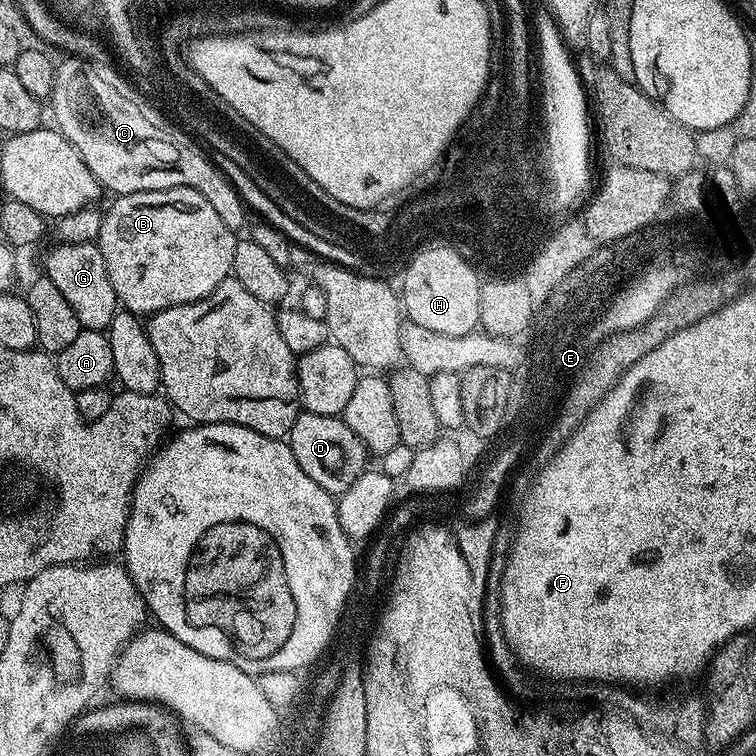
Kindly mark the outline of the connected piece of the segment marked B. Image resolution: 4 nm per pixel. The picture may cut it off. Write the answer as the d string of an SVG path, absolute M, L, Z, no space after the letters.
M146 190L113 201L102 215L98 247L123 311L148 318L154 312L198 302L232 275L237 233L218 218L198 190Z

